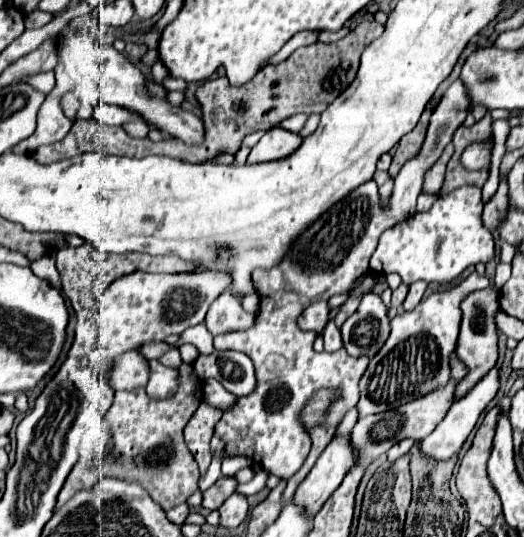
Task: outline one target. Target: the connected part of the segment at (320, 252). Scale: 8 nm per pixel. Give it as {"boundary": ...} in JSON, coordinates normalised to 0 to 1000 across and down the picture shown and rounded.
{"boundary":[[[870,147],[828,203],[798,289],[775,300],[756,326],[737,382],[729,382],[714,337],[691,341],[672,363],[637,378],[622,400],[611,400],[576,441],[569,438],[553,471],[546,471],[546,482],[538,482],[531,497],[519,497],[515,505],[485,505],[481,520],[492,527],[496,553],[485,609],[416,624],[408,628],[406,642],[414,652],[473,659],[489,683],[492,721],[481,736],[454,743],[454,754],[443,765],[426,767],[401,821],[406,851],[424,858],[437,849],[469,849],[477,858],[496,862],[511,881],[534,892],[553,892],[584,858],[595,825],[573,788],[573,765],[588,739],[615,721],[653,724],[653,743],[634,750],[622,773],[622,791],[649,788],[664,762],[683,750],[683,709],[702,683],[702,669],[676,669],[653,650],[645,657],[603,657],[595,650],[603,624],[569,613],[565,594],[599,561],[630,557],[634,549],[660,542],[676,520],[702,508],[702,486],[718,464],[725,434],[794,397],[794,371],[805,359],[809,326],[840,296],[847,274],[863,263],[866,244],[885,229],[897,203],[901,192],[897,177],[889,177],[889,158]]]}

